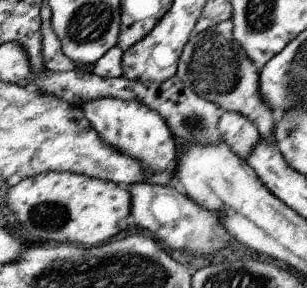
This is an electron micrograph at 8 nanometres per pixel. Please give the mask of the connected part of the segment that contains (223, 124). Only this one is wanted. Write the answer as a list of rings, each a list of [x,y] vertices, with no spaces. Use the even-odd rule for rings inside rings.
[[[224,112],[218,120],[218,130],[220,130],[222,142],[230,146],[230,150],[242,160],[248,160],[250,152],[260,142],[260,134],[256,126],[248,118],[236,112]]]

